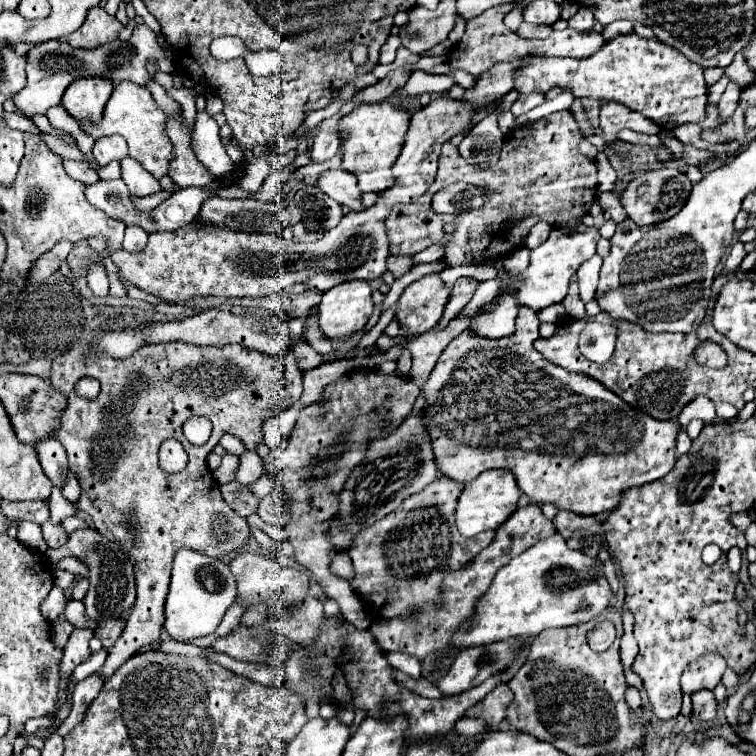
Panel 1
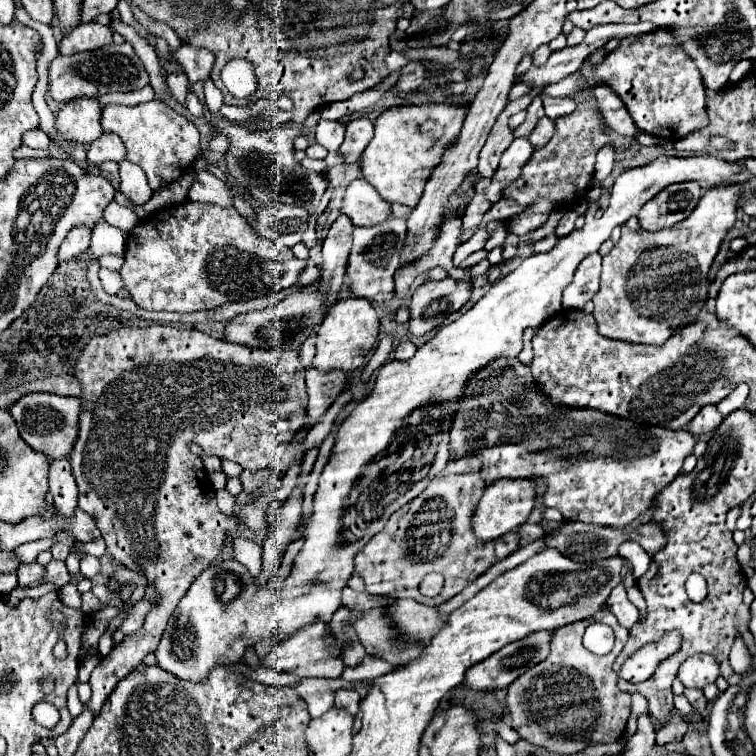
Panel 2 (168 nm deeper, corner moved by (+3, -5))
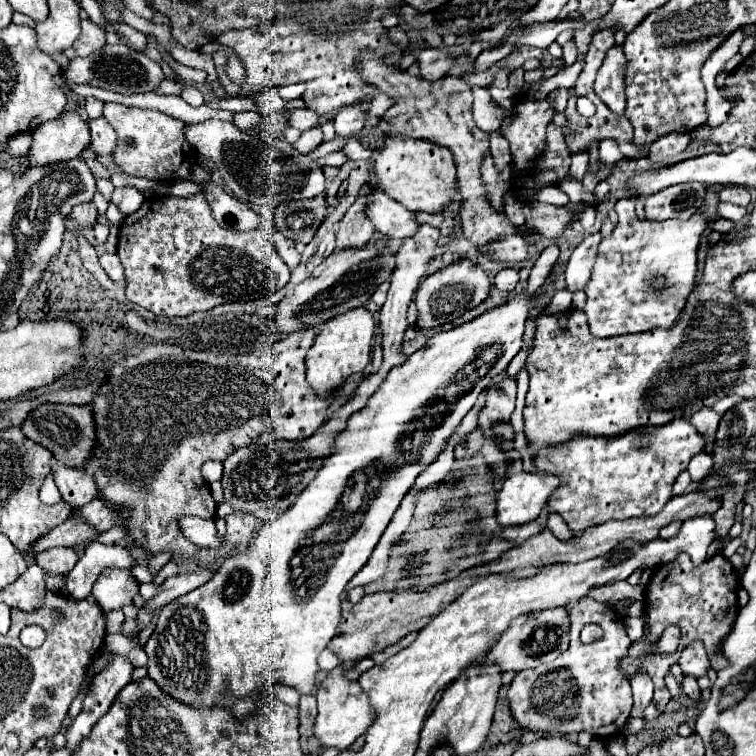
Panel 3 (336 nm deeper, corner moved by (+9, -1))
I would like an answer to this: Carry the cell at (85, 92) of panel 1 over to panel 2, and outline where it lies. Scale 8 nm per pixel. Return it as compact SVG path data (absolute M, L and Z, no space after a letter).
M74 98L60 108L56 116L56 128L66 140L90 144L102 136L100 116L102 104L98 98Z

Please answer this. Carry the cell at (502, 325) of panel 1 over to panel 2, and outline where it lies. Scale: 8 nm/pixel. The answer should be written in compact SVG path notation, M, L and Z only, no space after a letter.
M658 156L646 166L630 168L622 172L610 194L610 206L604 210L600 218L588 218L584 228L572 230L566 236L560 236L556 246L546 254L532 254L528 256L514 272L500 278L500 282L492 284L490 290L468 310L464 312L456 322L442 326L436 336L432 336L426 344L422 344L416 354L410 360L390 360L380 368L380 374L376 378L372 394L362 400L352 414L340 424L336 444L332 450L332 458L326 464L318 488L314 494L314 508L310 518L302 518L298 522L298 530L294 532L292 540L304 534L306 542L302 550L298 552L294 560L294 568L284 582L284 588L278 588L272 580L268 580L266 586L254 586L254 578L248 574L248 570L238 564L236 560L224 560L218 564L208 566L200 576L194 578L188 592L180 598L164 634L160 640L160 646L156 650L158 666L172 672L178 678L186 678L192 682L202 682L206 674L216 664L232 664L238 662L244 654L244 650L264 638L286 638L296 628L312 622L314 618L328 620L340 606L340 590L346 586L346 580L354 572L354 554L362 550L362 546L378 534L388 518L414 500L418 494L422 494L428 486L428 482L440 474L450 460L448 450L448 430L450 420L458 406L458 398L462 396L466 380L484 368L490 360L500 356L518 356L522 350L522 332L528 326L542 326L552 314L562 310L562 292L572 282L574 270L578 264L588 256L598 252L600 244L610 238L614 226L622 226L628 218L636 216L644 202L648 202L652 196L656 196L660 190L664 190L668 184L684 182L684 180L706 180L708 184L724 184L730 180L732 174L740 172L744 164L728 164L720 156L698 156L698 158L676 158L676 156Z

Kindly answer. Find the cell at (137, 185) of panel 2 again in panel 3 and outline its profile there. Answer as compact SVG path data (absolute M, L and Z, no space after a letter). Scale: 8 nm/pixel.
M128 186L128 188L118 188L118 190L114 190L110 202L116 204L116 208L118 208L124 216L128 216L128 214L136 212L136 210L142 206L144 196L142 196L142 192L138 192L136 188L130 188L130 186Z

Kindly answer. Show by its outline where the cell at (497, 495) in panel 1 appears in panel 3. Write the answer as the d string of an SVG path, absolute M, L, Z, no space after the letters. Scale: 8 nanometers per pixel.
M516 472L508 476L496 492L498 514L502 526L528 524L536 520L550 494L560 486L560 480L546 472Z

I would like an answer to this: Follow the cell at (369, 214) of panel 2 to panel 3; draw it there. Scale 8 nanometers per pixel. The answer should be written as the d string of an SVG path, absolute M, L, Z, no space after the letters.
M374 190L370 194L366 216L374 222L376 230L388 238L410 238L418 232L420 222L416 222L414 212L406 210L402 204L394 202L390 196Z

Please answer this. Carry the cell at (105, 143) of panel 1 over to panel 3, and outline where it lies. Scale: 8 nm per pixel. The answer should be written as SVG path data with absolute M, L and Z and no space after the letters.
M104 116L88 120L90 126L90 134L92 134L92 148L98 156L110 156L114 152L116 146L116 132L114 128L106 122Z

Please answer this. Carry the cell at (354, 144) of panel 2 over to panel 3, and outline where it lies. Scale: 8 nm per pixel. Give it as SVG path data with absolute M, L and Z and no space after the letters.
M376 92L376 96L374 96L374 100L370 102L370 108L368 108L368 114L370 116L376 116L376 118L380 118L390 106L394 104L394 100L390 98L390 96L386 96L384 92Z

